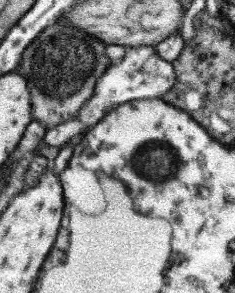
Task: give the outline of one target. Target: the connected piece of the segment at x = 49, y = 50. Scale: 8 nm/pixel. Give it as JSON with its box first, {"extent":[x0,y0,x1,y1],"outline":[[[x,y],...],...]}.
{"extent":[16,18,110,129],"outline":[[[61,18],[40,31],[40,34],[31,40],[22,52],[21,61],[16,72],[26,79],[26,86],[30,92],[31,114],[34,121],[44,125],[46,129],[52,128],[62,122],[73,121],[78,114],[78,109],[82,103],[93,93],[96,79],[105,71],[110,64],[106,55],[102,53],[103,48],[108,45],[100,40],[96,40],[85,32],[65,24]]]}

